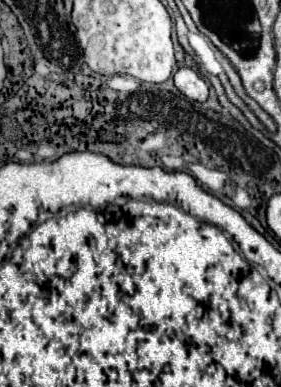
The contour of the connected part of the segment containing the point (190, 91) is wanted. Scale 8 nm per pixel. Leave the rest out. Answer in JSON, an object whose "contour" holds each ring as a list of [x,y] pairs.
{"contour":[[[181,66],[173,78],[175,78],[175,86],[179,88],[179,92],[185,94],[189,100],[197,100],[197,102],[207,100],[209,86],[193,68]]]}

